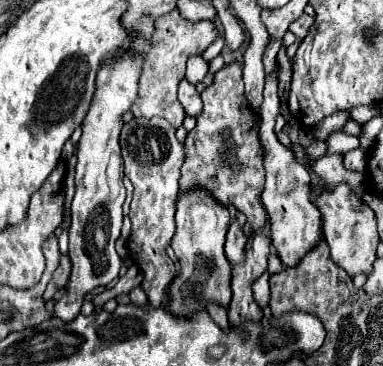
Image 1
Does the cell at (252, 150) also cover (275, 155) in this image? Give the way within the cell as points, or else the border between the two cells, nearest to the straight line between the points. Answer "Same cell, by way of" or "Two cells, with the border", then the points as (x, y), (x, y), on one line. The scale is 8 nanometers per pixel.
Two cells, with the border (258, 114), (259, 137), (265, 150), (265, 188), (262, 192), (261, 199), (264, 203), (267, 212), (267, 217), (269, 217), (268, 227)

